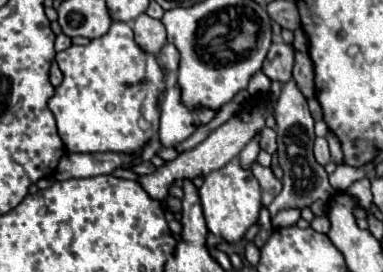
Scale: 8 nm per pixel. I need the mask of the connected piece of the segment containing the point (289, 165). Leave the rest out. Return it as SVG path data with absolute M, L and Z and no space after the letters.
M290 79L288 83L284 83L280 99L274 107L274 115L276 115L276 133L278 133L278 161L280 167L284 169L284 189L282 193L268 205L270 215L274 217L280 209L288 209L288 207L310 207L314 201L322 199L328 201L336 191L330 187L328 183L328 175L324 171L322 165L316 163L314 155L312 155L312 143L314 143L314 119L308 111L308 103L306 97L302 95L302 91L298 89L296 81Z

